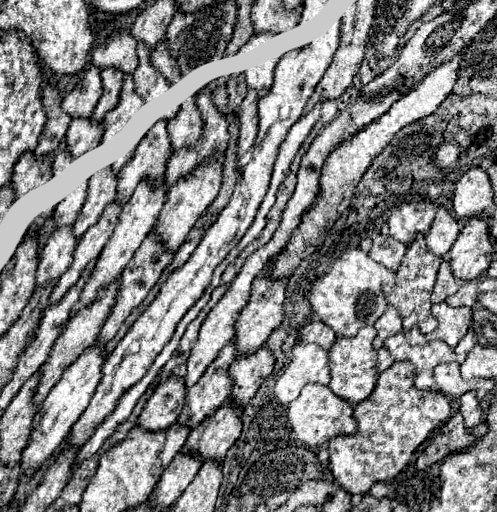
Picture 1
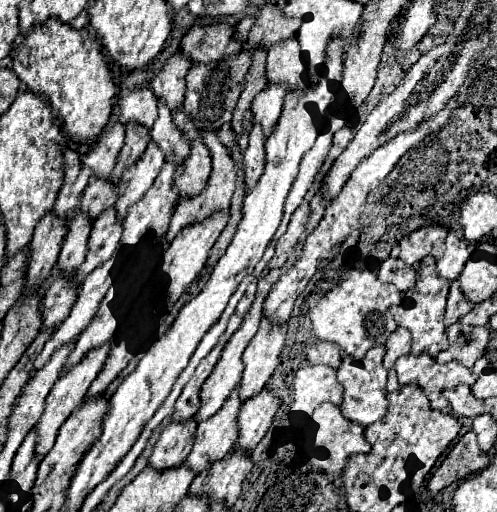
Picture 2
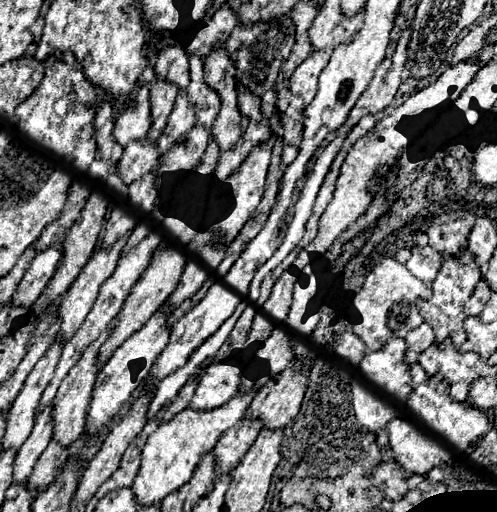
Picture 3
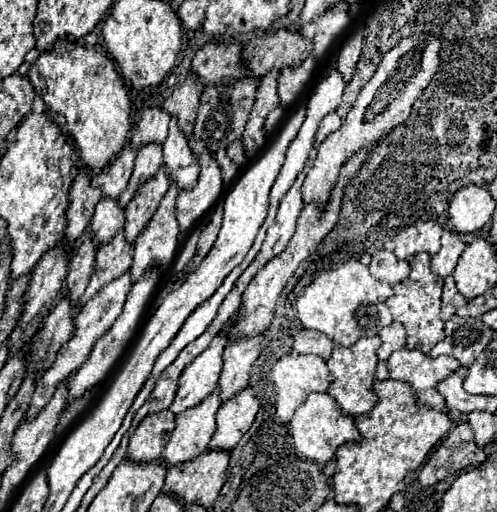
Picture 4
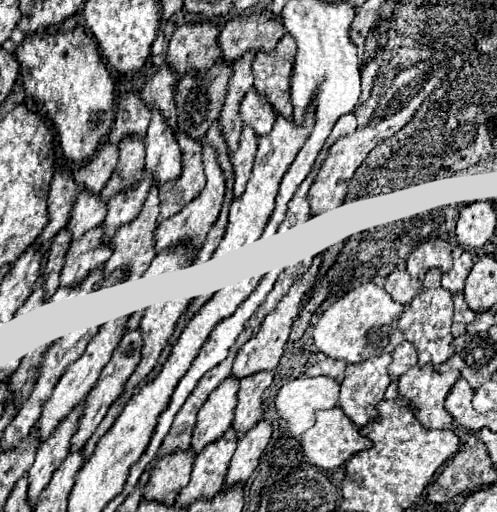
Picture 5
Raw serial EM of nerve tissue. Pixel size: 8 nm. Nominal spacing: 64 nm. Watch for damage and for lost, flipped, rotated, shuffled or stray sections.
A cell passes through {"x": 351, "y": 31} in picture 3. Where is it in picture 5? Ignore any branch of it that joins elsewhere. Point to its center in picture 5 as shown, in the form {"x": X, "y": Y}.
{"x": 272, "y": 71}

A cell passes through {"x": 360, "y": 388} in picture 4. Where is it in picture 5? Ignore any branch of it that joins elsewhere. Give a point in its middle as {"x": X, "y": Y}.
{"x": 365, "y": 385}

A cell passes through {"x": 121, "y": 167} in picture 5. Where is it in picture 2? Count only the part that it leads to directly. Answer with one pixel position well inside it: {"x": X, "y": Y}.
{"x": 137, "y": 138}

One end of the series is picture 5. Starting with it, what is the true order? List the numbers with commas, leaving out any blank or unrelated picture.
5, 4, 2, 1, 3

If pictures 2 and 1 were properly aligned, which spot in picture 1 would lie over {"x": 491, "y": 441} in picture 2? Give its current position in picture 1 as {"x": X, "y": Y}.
{"x": 477, "y": 419}

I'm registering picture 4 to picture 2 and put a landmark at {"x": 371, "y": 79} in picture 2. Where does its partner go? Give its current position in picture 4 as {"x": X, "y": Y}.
{"x": 352, "y": 64}

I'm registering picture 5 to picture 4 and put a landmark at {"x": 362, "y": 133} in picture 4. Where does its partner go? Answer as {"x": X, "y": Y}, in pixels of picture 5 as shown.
{"x": 374, "y": 135}

